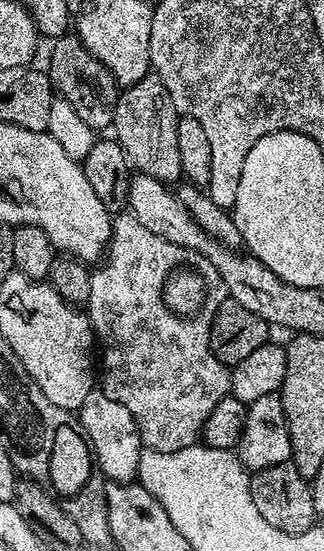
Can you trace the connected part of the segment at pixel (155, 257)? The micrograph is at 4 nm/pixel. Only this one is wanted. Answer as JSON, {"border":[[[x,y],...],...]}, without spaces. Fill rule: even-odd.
{"border":[[[122,212],[113,218],[113,231],[109,237],[109,244],[105,247],[104,255],[96,269],[91,273],[91,296],[87,303],[87,313],[89,322],[93,326],[96,345],[99,347],[100,390],[111,396],[111,400],[119,400],[119,404],[123,404],[123,408],[131,412],[144,449],[155,452],[179,452],[188,446],[198,445],[205,428],[205,421],[211,416],[211,412],[215,412],[219,400],[223,400],[229,394],[231,373],[230,367],[221,363],[209,350],[210,326],[217,306],[223,304],[227,296],[223,280],[219,272],[215,272],[215,264],[211,264],[211,260],[204,258],[198,250],[181,248],[179,244],[171,244],[171,240],[162,240],[160,236],[155,236],[155,232],[143,228],[143,224],[139,224],[139,220],[135,220],[133,214]]]}

